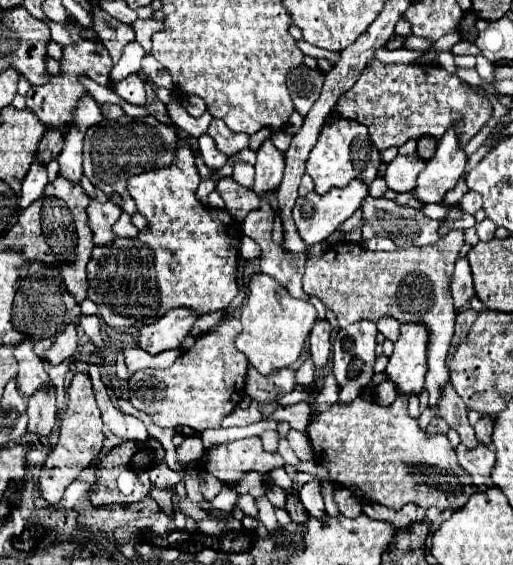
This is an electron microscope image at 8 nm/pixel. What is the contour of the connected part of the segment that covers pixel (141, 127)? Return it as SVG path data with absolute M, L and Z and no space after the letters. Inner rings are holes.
M123 115L121 119L115 119L115 121L105 119L87 131L85 147L83 147L83 173L105 195L119 193L123 199L121 203L123 211L133 215L137 209L125 191L127 179L147 169L171 165L171 161L175 159L177 141L179 141L179 135L175 125L165 125L157 121L153 115L145 115L141 119L135 119L129 115Z

